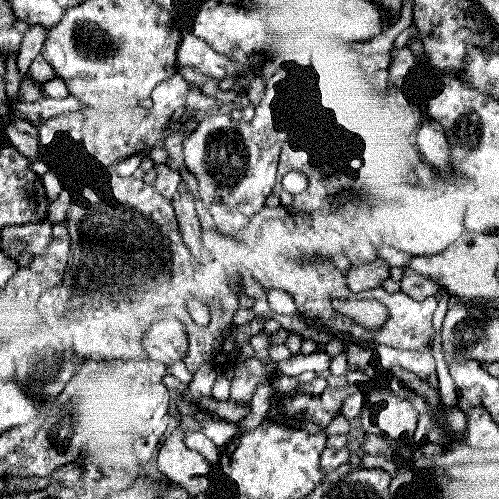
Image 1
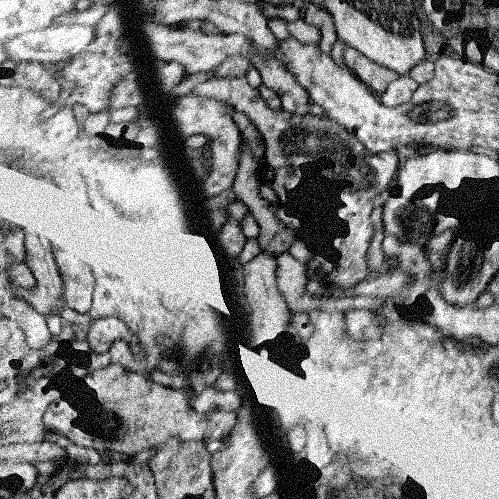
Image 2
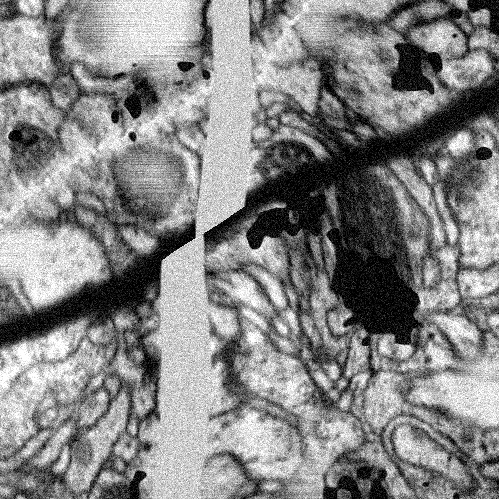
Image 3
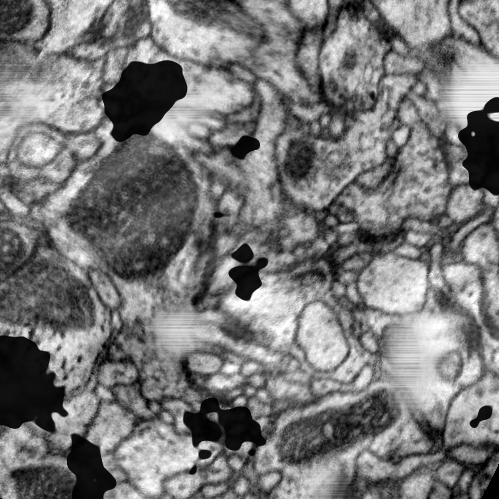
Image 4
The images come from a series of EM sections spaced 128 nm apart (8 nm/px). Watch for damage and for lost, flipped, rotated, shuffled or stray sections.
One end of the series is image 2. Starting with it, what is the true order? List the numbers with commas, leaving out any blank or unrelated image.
2, 3, 1, 4

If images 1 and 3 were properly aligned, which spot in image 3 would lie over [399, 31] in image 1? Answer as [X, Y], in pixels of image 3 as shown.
[86, 40]

